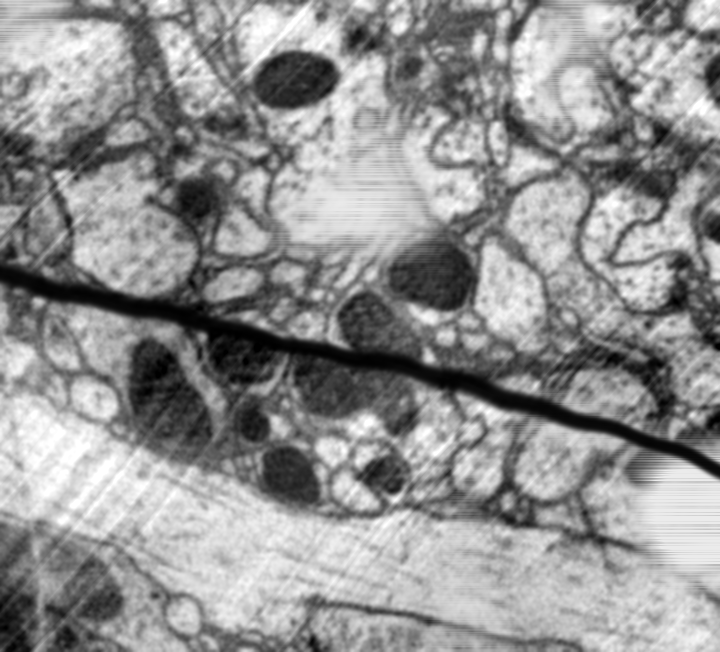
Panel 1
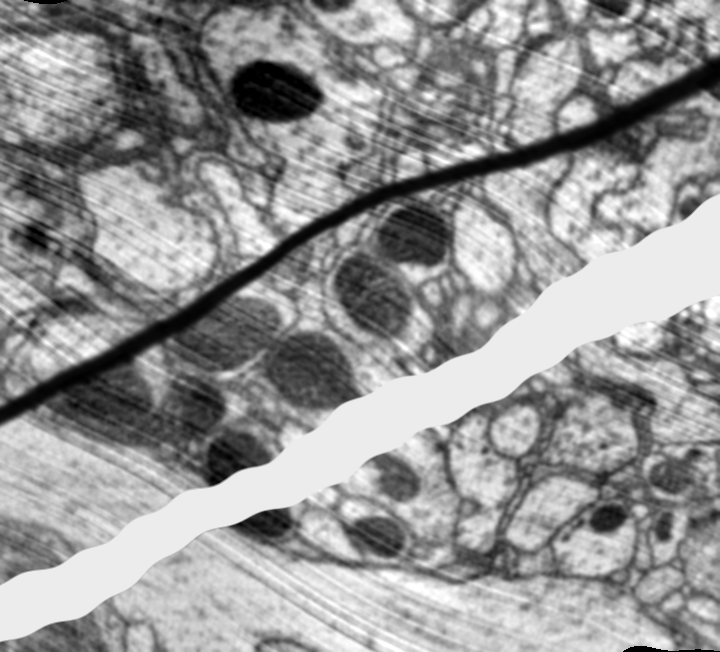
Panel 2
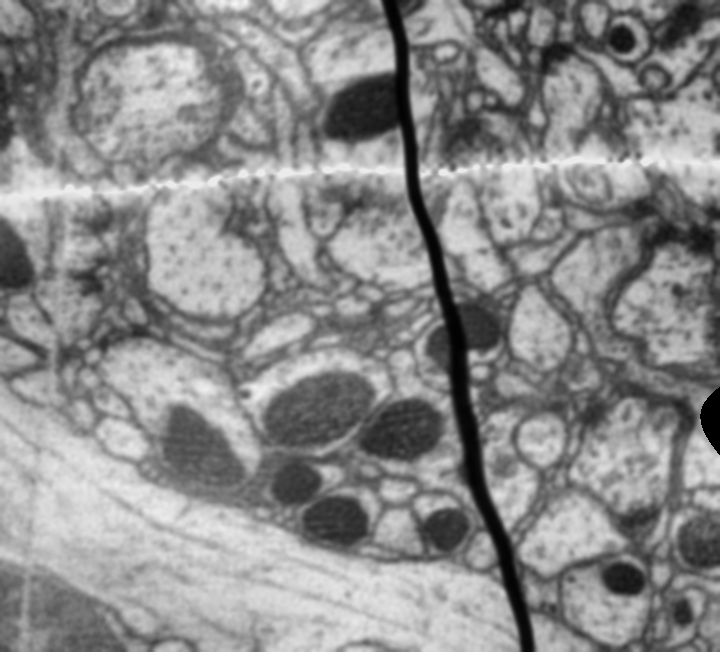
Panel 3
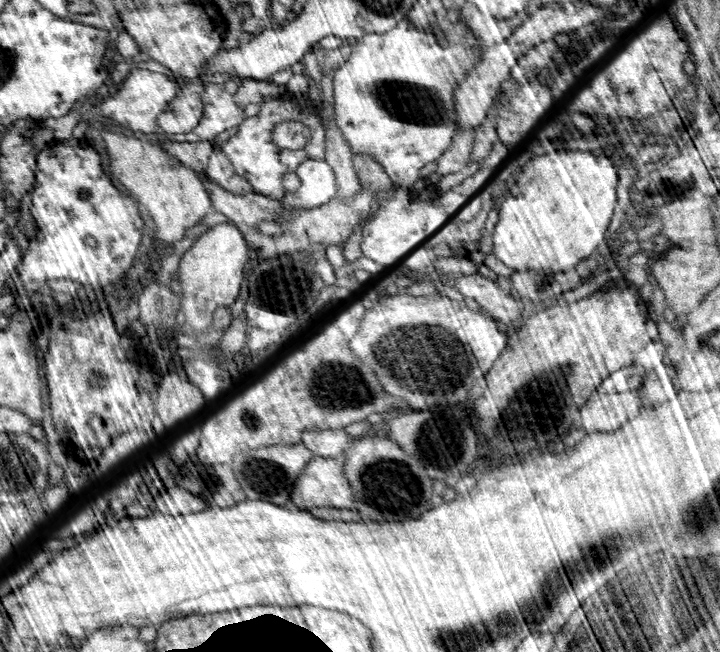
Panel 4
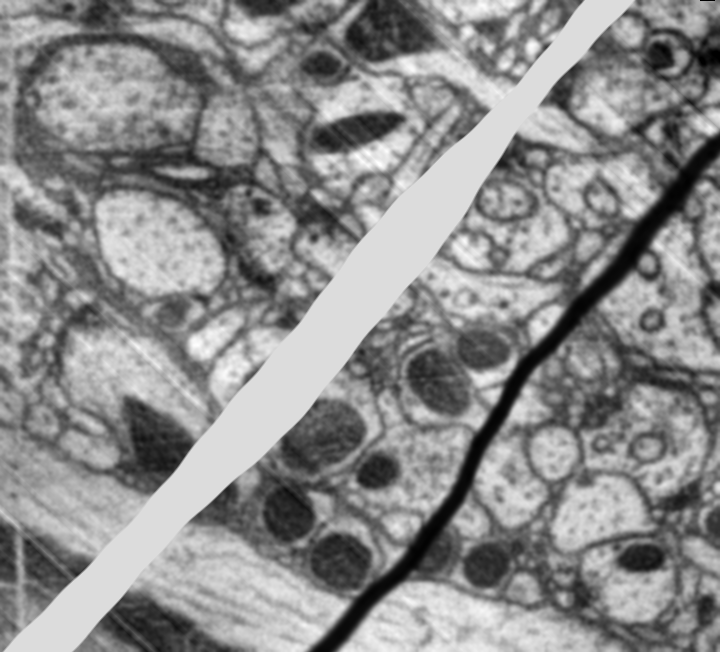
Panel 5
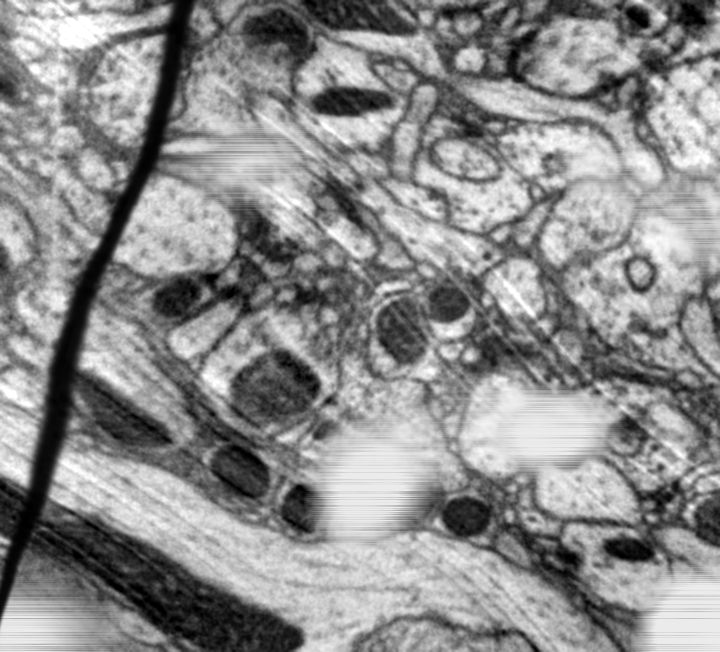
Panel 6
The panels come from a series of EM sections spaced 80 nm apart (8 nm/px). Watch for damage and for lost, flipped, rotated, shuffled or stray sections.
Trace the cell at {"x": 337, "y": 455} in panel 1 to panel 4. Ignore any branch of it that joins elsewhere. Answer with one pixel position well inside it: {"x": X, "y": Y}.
{"x": 324, "y": 443}

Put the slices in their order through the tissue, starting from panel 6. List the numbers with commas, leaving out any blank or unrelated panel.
6, 5, 4, 3, 2, 1

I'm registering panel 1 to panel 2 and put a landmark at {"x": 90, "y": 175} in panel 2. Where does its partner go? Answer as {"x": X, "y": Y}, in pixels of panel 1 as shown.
{"x": 78, "y": 176}

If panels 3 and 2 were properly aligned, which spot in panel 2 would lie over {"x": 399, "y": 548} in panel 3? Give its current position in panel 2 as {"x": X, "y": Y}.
{"x": 325, "y": 547}

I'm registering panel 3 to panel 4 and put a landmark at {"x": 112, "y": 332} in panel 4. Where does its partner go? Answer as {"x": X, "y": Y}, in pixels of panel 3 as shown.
{"x": 622, "y": 398}

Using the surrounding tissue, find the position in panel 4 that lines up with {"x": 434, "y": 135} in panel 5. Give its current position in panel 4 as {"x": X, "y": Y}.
{"x": 320, "y": 99}

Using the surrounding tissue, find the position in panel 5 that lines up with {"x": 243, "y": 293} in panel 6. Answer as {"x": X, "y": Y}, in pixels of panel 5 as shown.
{"x": 234, "y": 310}

